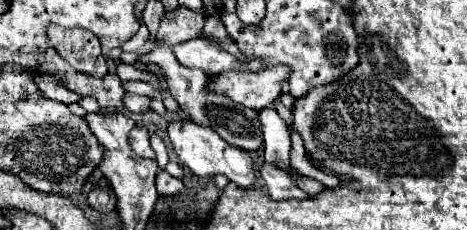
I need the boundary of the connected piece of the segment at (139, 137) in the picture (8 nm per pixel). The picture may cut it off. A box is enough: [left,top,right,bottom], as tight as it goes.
[129,125,155,159]

